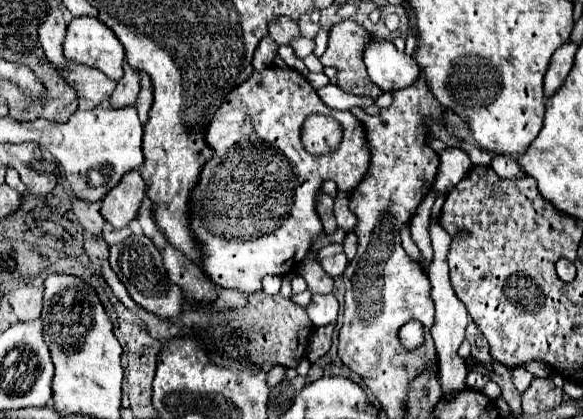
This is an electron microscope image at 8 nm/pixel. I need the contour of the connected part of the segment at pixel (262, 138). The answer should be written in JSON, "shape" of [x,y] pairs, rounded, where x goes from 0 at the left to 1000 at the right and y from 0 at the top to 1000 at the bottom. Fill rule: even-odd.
{"shape":[[[461,160],[455,169],[434,169],[424,193],[393,222],[365,274],[352,313],[352,341],[365,356],[365,375],[348,394],[341,432],[328,451],[324,470],[324,532],[345,594],[341,628],[369,680],[424,704],[448,695],[448,666],[455,656],[482,661],[509,642],[533,594],[537,566],[554,556],[551,523],[540,504],[540,470],[551,456],[551,437],[571,427],[581,456],[602,456],[633,403],[633,360],[619,294],[602,274],[602,265],[564,260],[530,193],[506,165]],[[537,270],[571,274],[571,284],[588,298],[588,337],[571,365],[530,370],[520,356],[520,284]]]}

